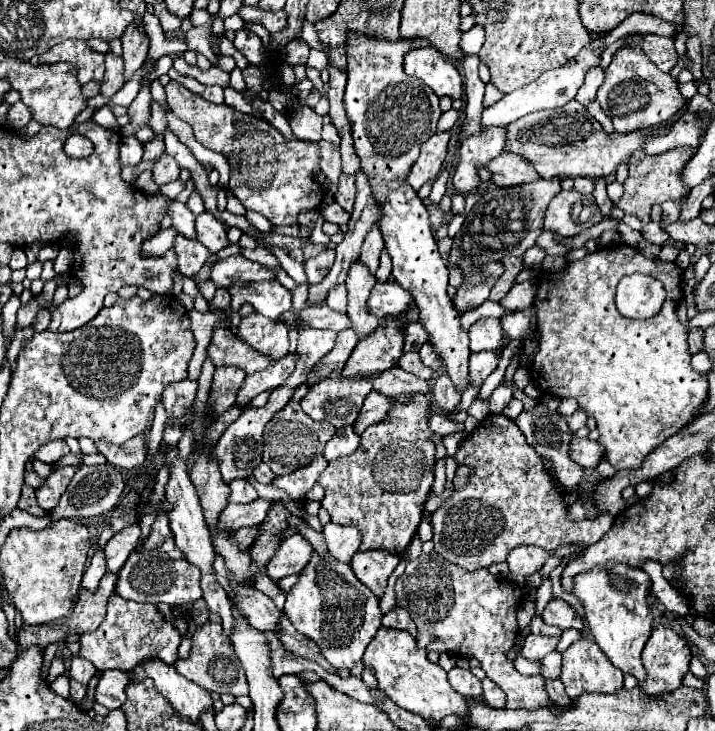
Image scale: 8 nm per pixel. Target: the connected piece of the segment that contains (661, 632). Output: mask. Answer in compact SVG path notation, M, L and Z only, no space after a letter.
M664 625L656 627L642 651L642 663L648 673L646 683L642 683L642 691L646 691L646 695L660 695L678 689L682 685L682 677L688 673L690 657L692 657L690 645L682 635L678 635L672 627L664 627Z

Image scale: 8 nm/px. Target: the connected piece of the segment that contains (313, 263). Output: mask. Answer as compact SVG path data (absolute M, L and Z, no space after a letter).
M328 249L328 251L322 251L320 255L312 257L312 259L306 259L304 271L306 271L306 277L308 277L310 285L320 283L328 275L328 271L332 267L332 257L334 257L334 251Z

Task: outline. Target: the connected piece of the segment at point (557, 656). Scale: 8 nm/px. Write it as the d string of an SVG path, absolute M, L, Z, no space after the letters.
M552 651L550 655L546 655L546 659L542 659L540 675L544 679L558 679L560 677L560 661L562 661L562 653L558 653L558 651Z

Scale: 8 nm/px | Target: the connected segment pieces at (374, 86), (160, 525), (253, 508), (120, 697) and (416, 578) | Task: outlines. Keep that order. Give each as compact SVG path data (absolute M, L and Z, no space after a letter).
M348 31L346 35L346 55L348 55L348 83L344 93L344 109L346 117L352 129L354 139L354 151L360 157L360 169L368 177L368 185L372 189L372 197L382 209L382 215L378 219L378 227L382 231L382 239L386 245L386 251L392 259L392 279L410 291L414 299L418 299L418 307L422 307L422 325L430 333L430 345L442 355L444 369L448 371L450 379L454 379L454 385L464 391L468 381L468 333L460 329L460 315L450 303L450 297L446 293L448 287L448 267L446 261L438 253L438 245L434 241L434 235L430 231L428 223L428 211L426 205L420 201L416 191L406 183L406 177L418 159L422 141L430 139L436 133L436 123L442 115L438 97L430 87L426 87L420 79L414 79L404 73L404 55L412 51L414 45L410 39L398 37L398 41L390 41L384 35L364 35L356 31Z
M158 515L156 517L152 533L146 539L146 543L144 543L142 549L160 549L160 551L170 553L172 559L184 559L184 553L178 551L178 547L174 543L174 535L170 531L170 521L168 521L166 515Z
M256 499L254 503L248 503L248 505L238 505L238 503L230 503L226 507L226 511L222 513L222 519L220 519L220 525L224 529L230 529L230 531L236 531L240 527L254 527L254 525L260 525L268 511L270 511L272 503L266 501L266 499Z
M108 670L101 673L95 690L95 701L107 709L120 709L126 701L126 685L129 683L127 672Z
M436 551L422 553L406 565L406 573L396 581L398 605L410 613L418 627L418 647L438 653L452 653L456 657L476 657L486 677L492 679L506 693L508 709L534 711L540 707L554 707L546 693L544 679L524 677L514 671L506 653L512 649L518 633L516 611L522 603L522 593L506 581L490 575L486 569L464 571L442 559Z

